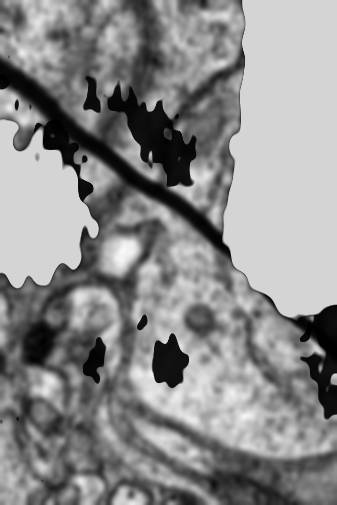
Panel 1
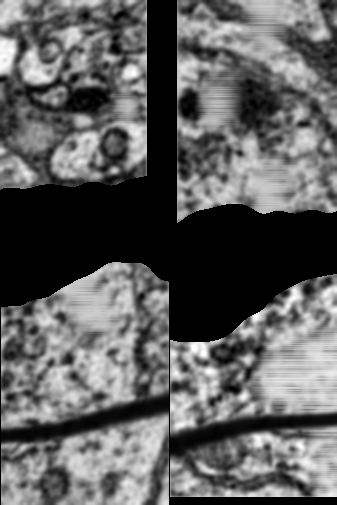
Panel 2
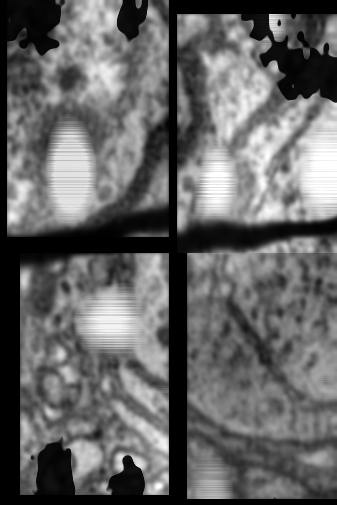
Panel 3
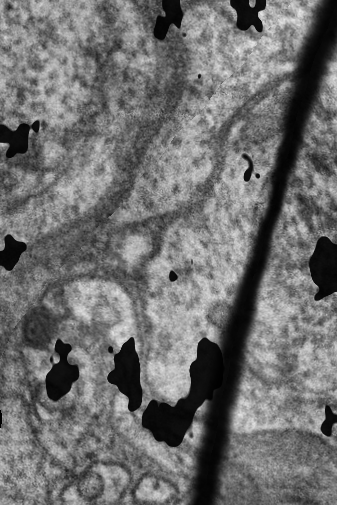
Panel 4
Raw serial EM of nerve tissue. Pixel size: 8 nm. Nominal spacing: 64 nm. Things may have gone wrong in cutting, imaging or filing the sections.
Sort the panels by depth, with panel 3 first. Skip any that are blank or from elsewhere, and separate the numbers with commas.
3, 2, 1, 4

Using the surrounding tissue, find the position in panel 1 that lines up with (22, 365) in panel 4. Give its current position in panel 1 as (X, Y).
(17, 382)

